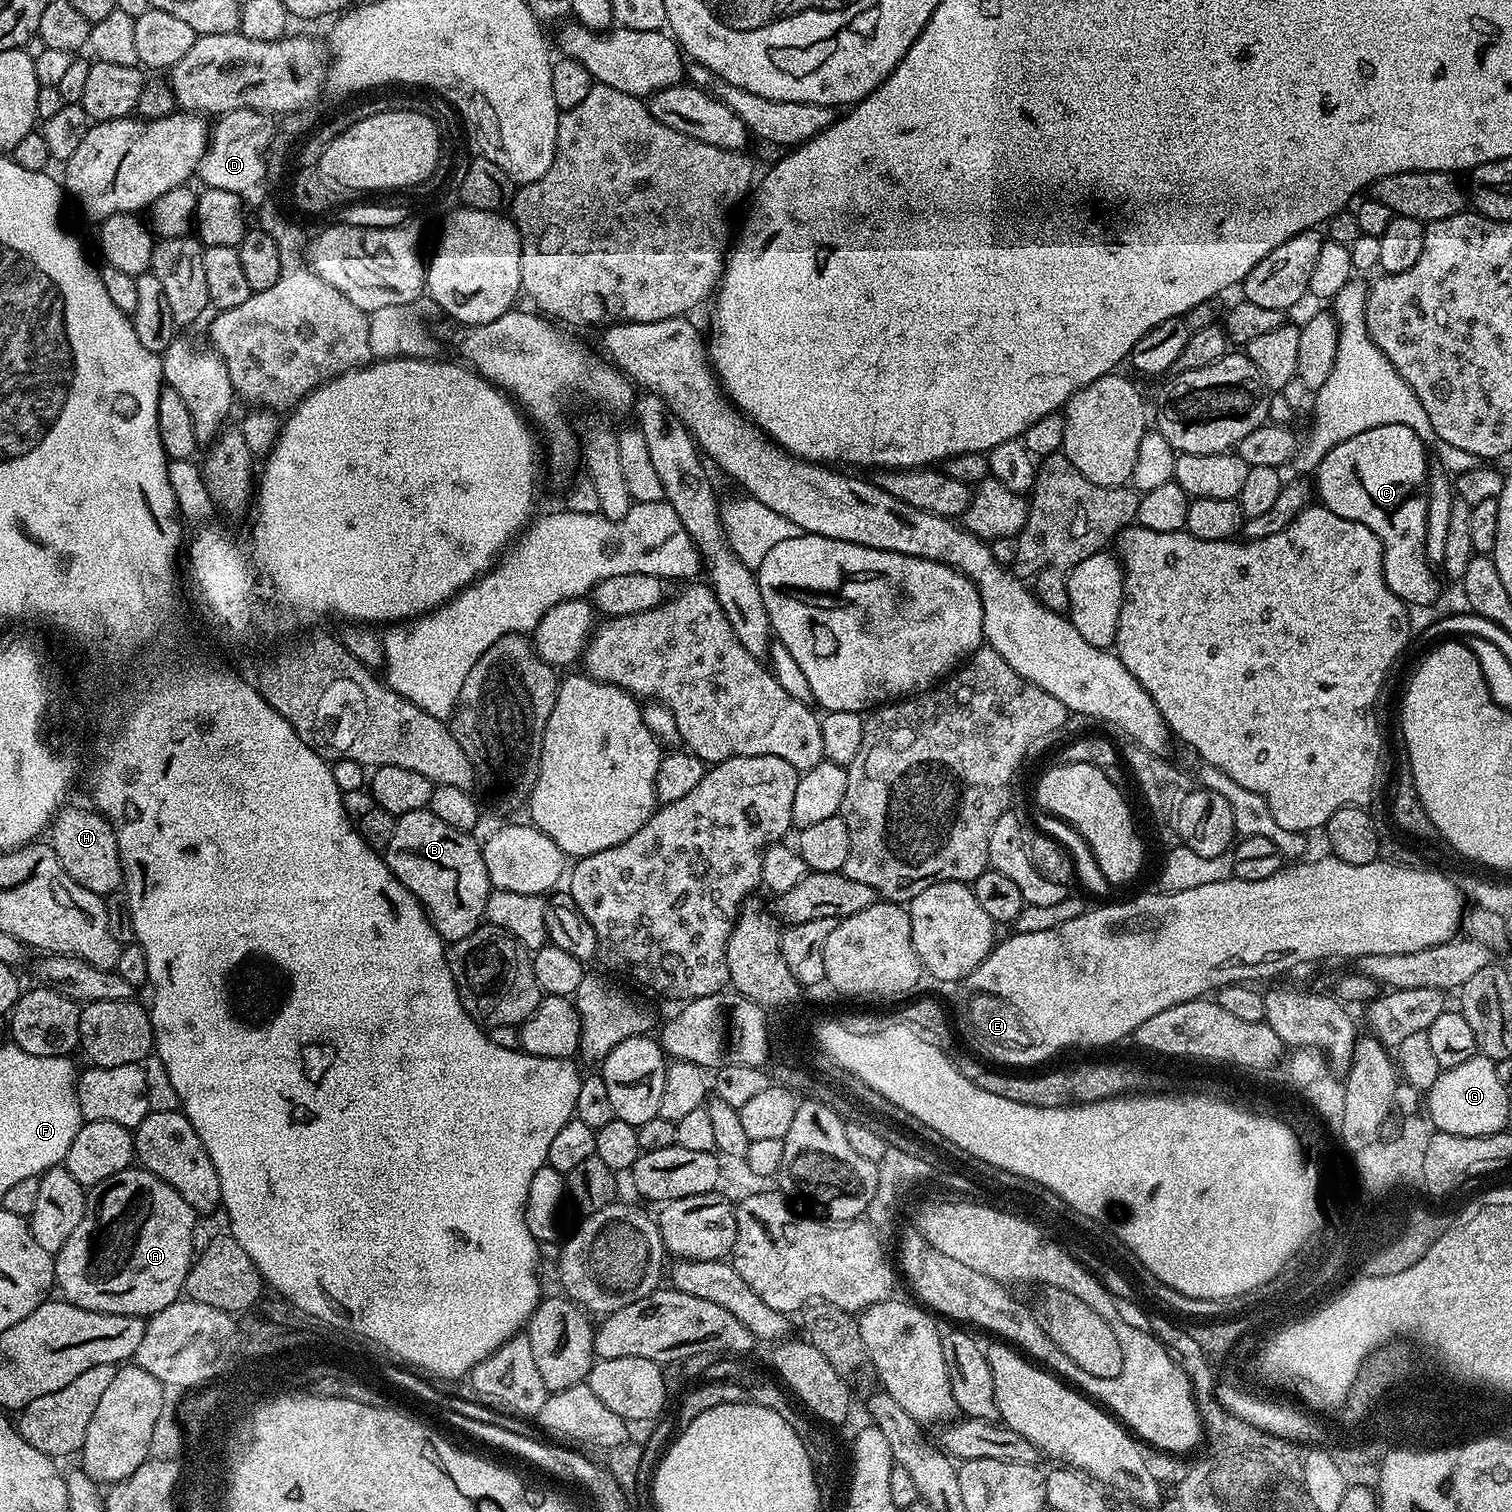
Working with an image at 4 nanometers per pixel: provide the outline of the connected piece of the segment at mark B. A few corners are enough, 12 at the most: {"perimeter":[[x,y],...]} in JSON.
{"perimeter":[[428,808],[396,817],[390,870],[445,942],[481,927],[475,835]]}

